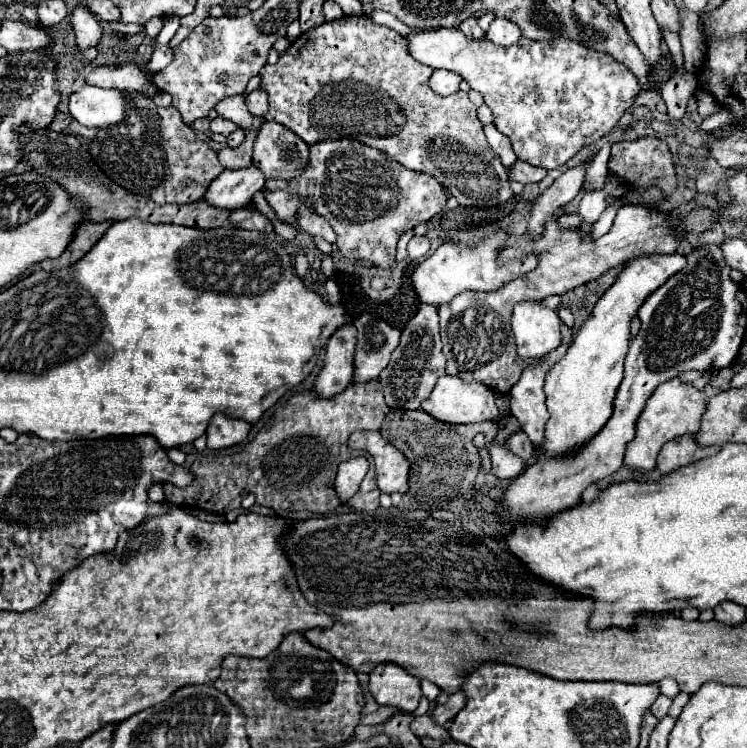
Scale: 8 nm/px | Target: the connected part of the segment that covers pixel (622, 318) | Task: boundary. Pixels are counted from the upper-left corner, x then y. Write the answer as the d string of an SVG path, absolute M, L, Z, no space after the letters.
M679 253L627 261L617 281L597 301L593 315L577 331L569 355L565 355L545 377L547 411L551 417L545 425L543 443L537 449L537 455L527 461L529 465L535 465L541 459L569 457L605 427L611 417L615 391L623 379L623 359L631 337L629 321L637 315L643 301L683 267L685 257Z

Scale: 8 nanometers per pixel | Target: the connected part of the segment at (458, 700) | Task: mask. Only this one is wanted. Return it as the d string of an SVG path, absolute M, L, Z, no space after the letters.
M457 691L449 697L449 701L445 705L435 705L435 711L431 717L437 725L445 725L463 709L463 705L465 705L465 695L461 691Z

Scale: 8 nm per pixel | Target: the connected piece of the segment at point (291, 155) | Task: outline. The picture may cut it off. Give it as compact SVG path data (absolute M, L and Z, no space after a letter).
M267 121L253 147L253 165L259 167L267 179L291 181L307 169L309 145L291 129Z

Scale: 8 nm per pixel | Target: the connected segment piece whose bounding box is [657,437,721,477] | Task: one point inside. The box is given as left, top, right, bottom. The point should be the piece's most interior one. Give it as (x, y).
(684, 451)

